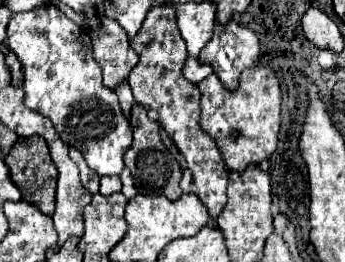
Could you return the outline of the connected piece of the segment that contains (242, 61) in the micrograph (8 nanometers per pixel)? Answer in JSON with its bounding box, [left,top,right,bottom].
[199,20,259,90]

